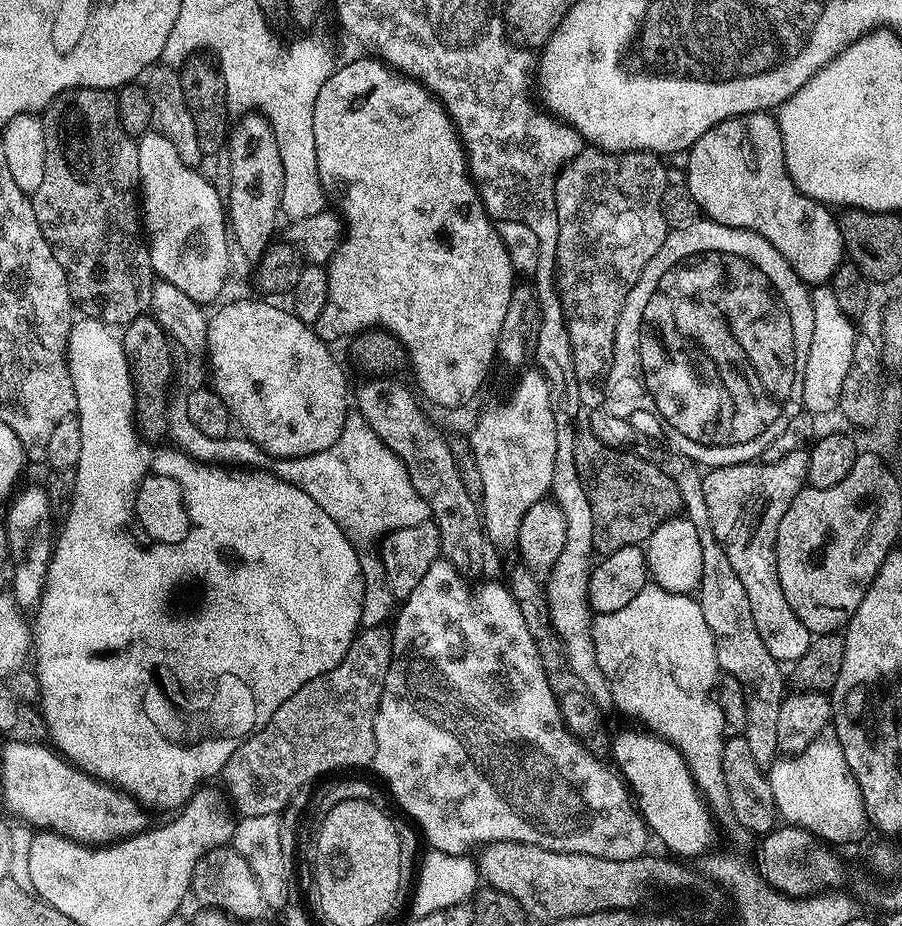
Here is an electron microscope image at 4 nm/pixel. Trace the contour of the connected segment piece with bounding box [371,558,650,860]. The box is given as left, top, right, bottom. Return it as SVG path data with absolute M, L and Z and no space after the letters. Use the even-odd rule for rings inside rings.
M441 558L434 561L430 570L426 570L422 582L414 586L410 595L403 597L394 616L396 624L391 625L392 661L376 711L376 757L372 760L371 767L376 768L377 774L388 783L388 788L392 791L393 798L400 803L401 810L410 819L420 823L425 838L432 843L429 845L437 852L462 856L469 851L467 848L472 848L475 844L518 840L523 844L537 844L555 852L577 852L607 860L633 860L645 855L647 848L644 847L648 840L650 841L650 833L644 817L640 815L640 810L630 795L630 789L611 767L608 769L600 761L601 757L597 753L586 750L586 746L578 743L572 731L564 725L560 707L550 690L546 670L540 661L536 639L530 634L530 626L526 626L526 618L522 618L522 610L512 596L511 587L483 584L476 586L481 588L473 587L451 562Z

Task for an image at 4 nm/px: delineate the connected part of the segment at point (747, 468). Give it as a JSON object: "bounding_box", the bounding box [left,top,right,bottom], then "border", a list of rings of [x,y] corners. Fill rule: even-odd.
{"bounding_box":[704,456,810,662],"border":[[[786,456],[788,464],[749,462],[743,466],[711,469],[710,474],[704,476],[704,497],[712,516],[713,532],[729,555],[730,564],[737,571],[739,581],[746,588],[747,597],[753,606],[755,625],[766,649],[770,650],[770,654],[779,662],[794,662],[802,658],[802,654],[806,654],[810,633],[806,626],[802,626],[798,614],[790,610],[790,602],[786,602],[782,594],[782,582],[776,580],[776,524],[782,522],[784,509],[790,506],[793,495],[802,487],[804,456]]]}

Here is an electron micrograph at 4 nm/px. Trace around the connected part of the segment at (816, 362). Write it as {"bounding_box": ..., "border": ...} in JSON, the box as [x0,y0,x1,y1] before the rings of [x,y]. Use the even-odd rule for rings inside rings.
{"bounding_box":[804,286,848,414],"border":[[[830,286],[813,287],[811,294],[814,306],[814,338],[810,338],[810,358],[806,362],[804,375],[804,408],[813,414],[835,413],[839,402],[836,392],[842,392],[840,376],[845,378],[847,375],[844,373],[844,356],[848,356],[848,344],[844,344],[844,320],[848,316],[842,314],[842,309],[834,299],[834,290]],[[816,380],[824,380],[824,384],[816,384]]]}

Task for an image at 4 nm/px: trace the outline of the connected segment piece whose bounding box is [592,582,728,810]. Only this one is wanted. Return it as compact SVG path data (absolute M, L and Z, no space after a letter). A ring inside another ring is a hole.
M652 582L631 602L626 602L622 610L599 613L592 621L592 633L594 654L598 654L598 666L608 679L610 700L626 715L641 720L647 731L660 736L680 752L709 809L727 809L726 778L722 775L722 746L726 729L719 704L710 702L722 671L715 652L714 634L703 618L699 599L683 592L659 588Z

